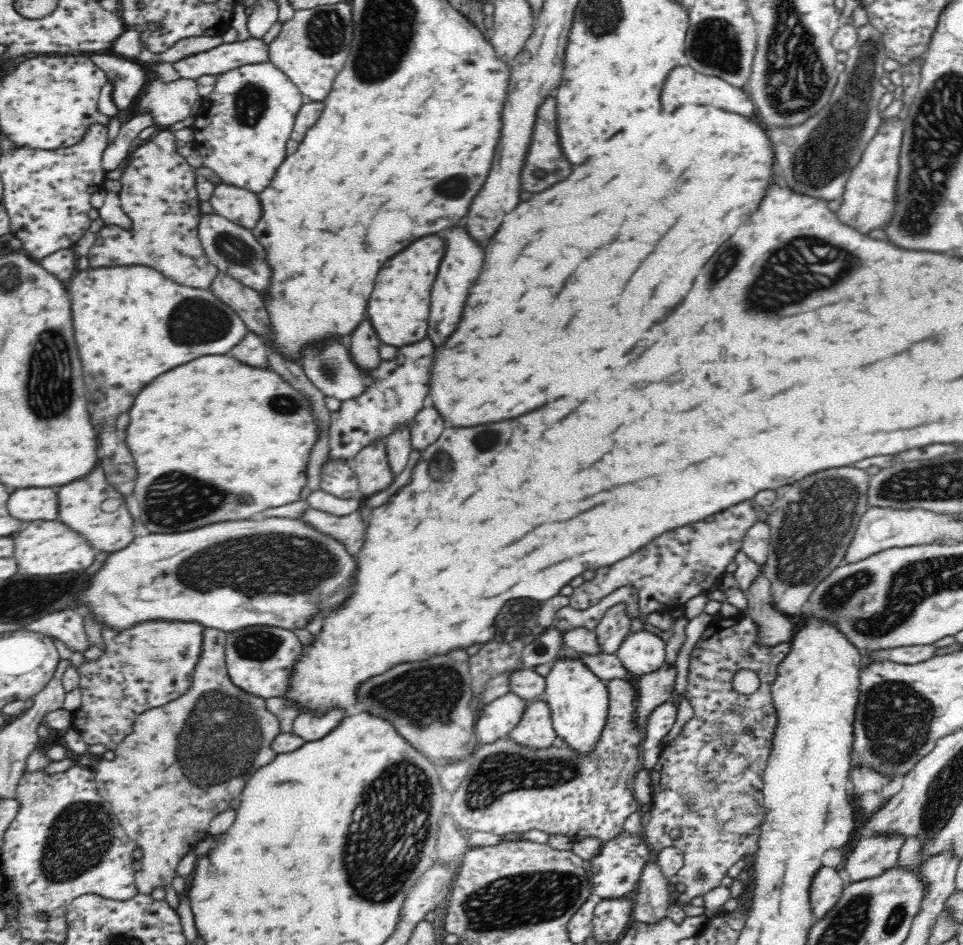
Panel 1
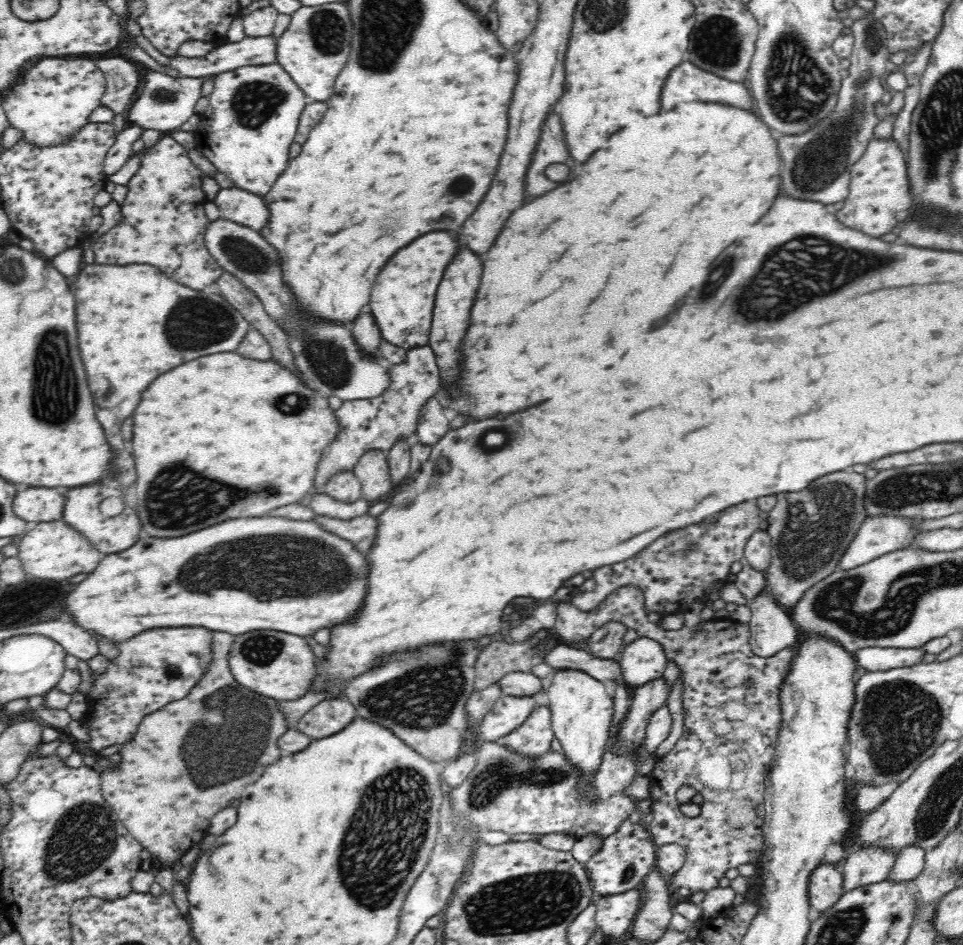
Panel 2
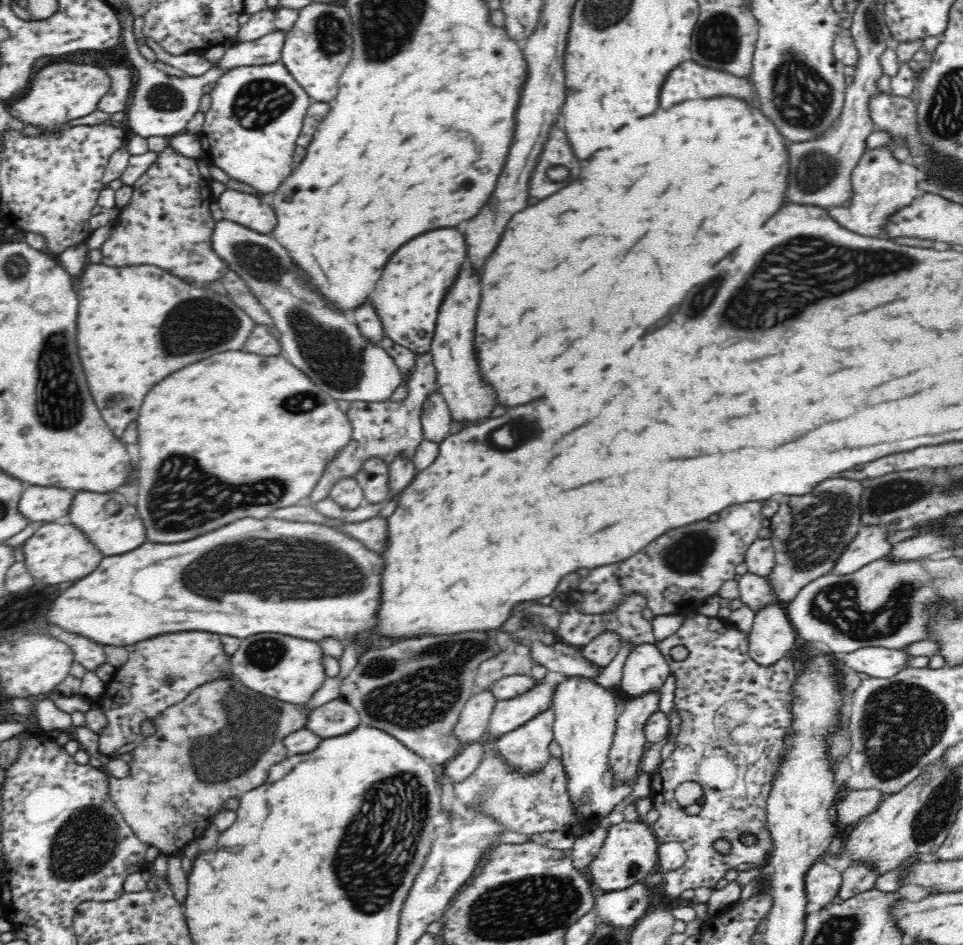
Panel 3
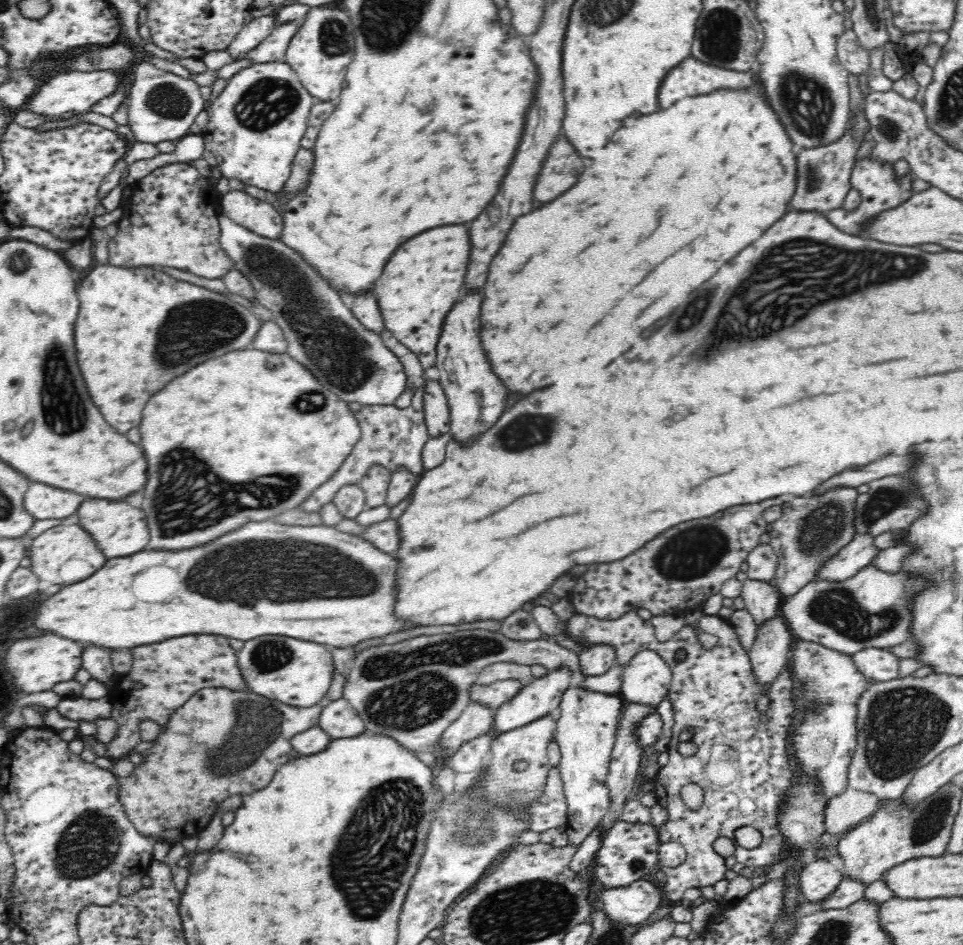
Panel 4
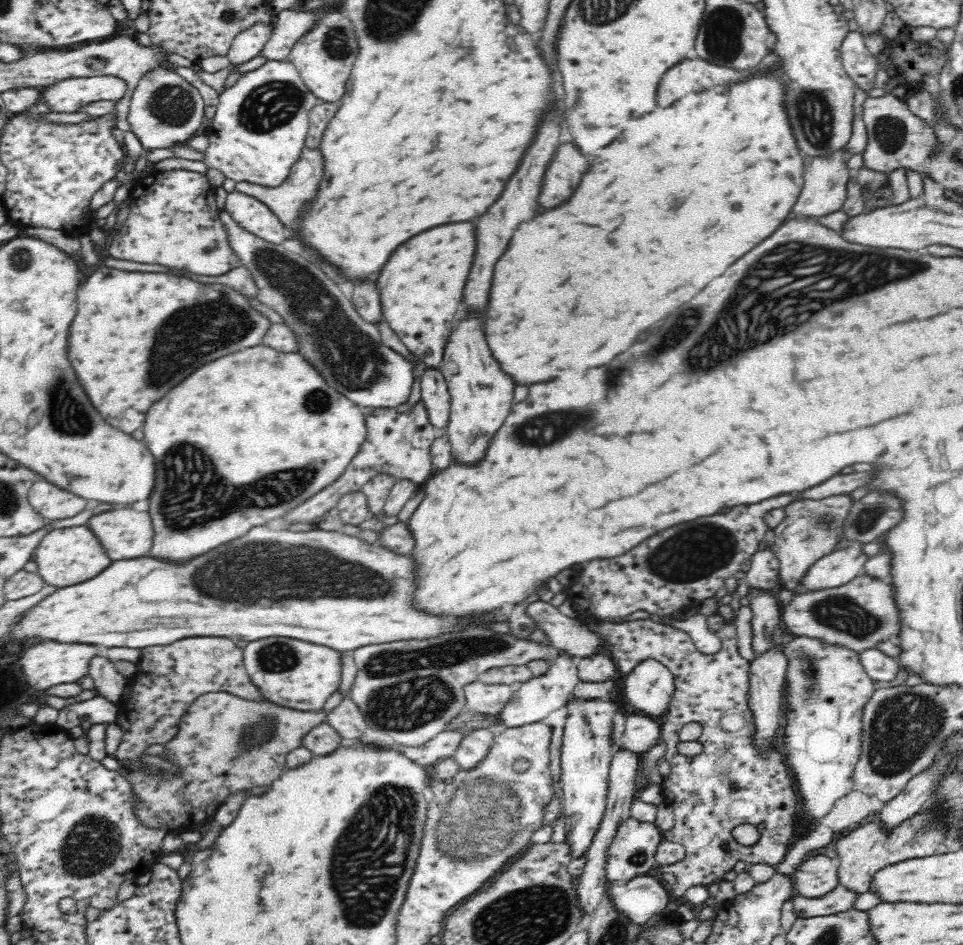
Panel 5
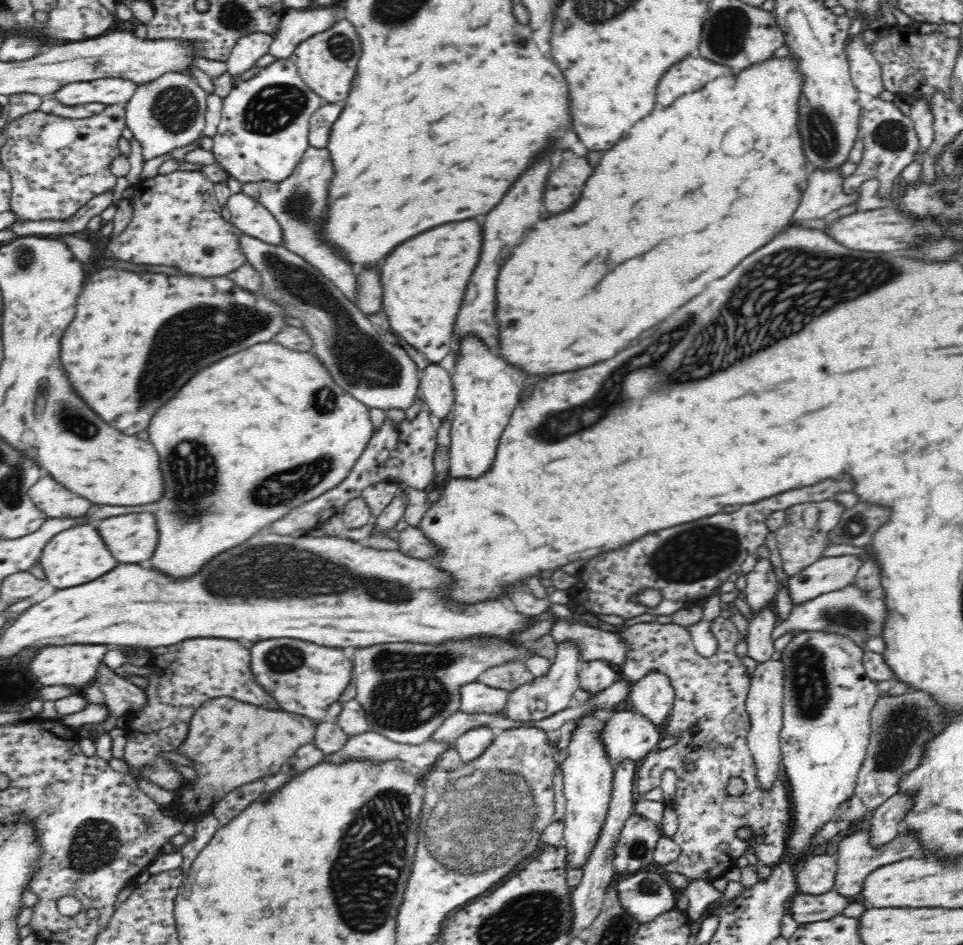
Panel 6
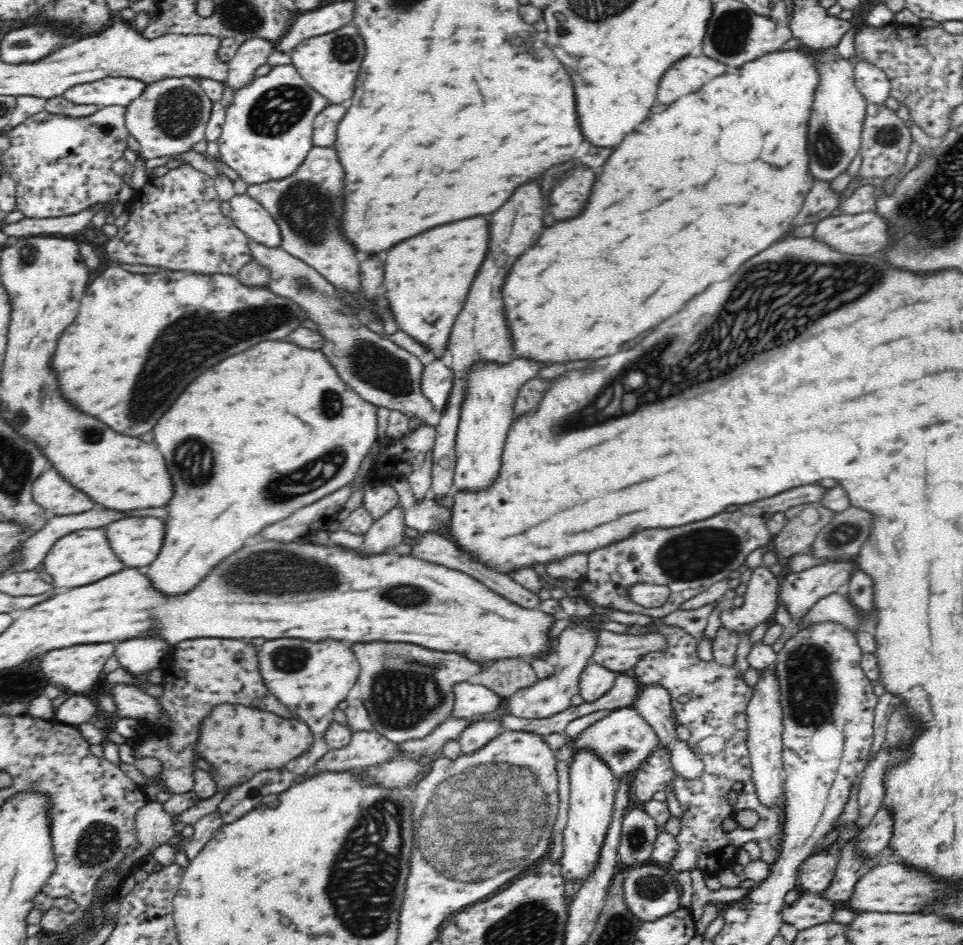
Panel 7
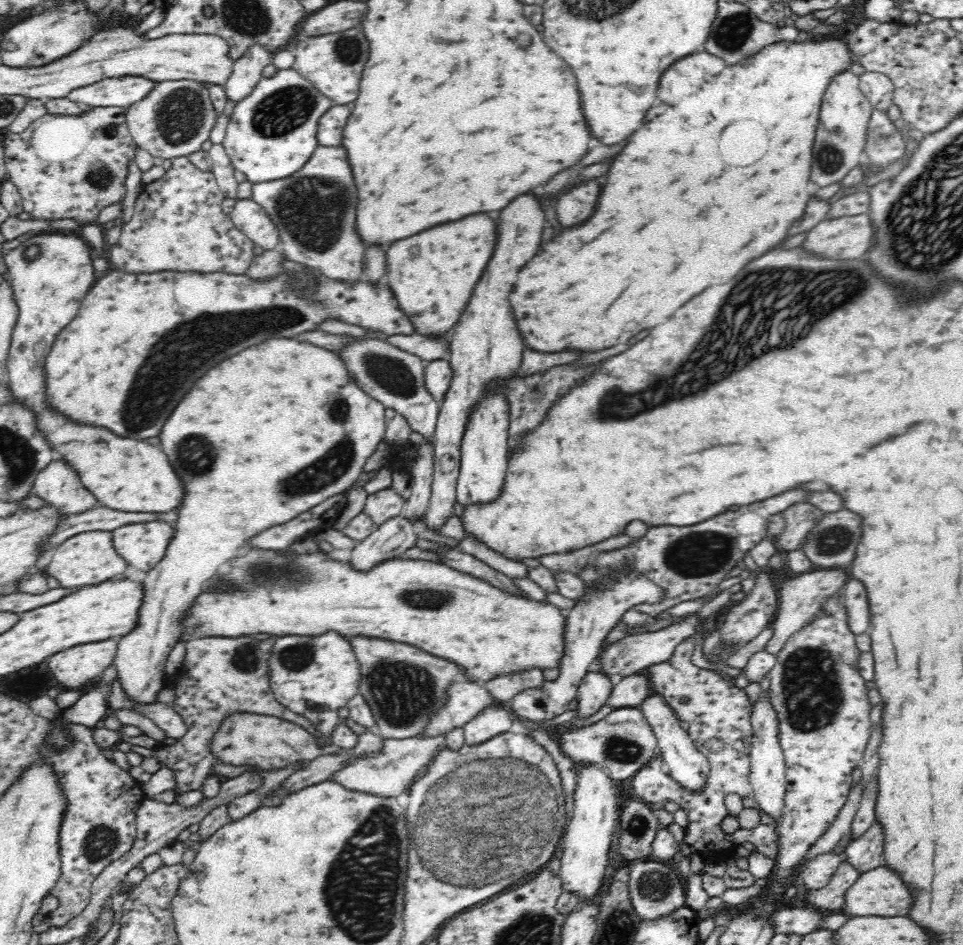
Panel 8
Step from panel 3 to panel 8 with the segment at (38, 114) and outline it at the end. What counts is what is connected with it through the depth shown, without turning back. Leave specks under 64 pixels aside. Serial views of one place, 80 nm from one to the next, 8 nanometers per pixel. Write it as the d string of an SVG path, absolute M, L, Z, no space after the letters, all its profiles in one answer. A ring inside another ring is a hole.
M116 76L76 88L67 97L85 108L118 107L127 110L142 100L156 83L145 76Z

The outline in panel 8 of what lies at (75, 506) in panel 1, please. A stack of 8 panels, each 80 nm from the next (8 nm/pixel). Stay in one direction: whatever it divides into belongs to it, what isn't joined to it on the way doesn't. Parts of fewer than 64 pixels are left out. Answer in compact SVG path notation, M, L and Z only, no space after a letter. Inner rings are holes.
M164 521L128 524L114 530L112 536L116 552L126 560L132 572L145 574L164 558L164 552L173 539L174 528Z

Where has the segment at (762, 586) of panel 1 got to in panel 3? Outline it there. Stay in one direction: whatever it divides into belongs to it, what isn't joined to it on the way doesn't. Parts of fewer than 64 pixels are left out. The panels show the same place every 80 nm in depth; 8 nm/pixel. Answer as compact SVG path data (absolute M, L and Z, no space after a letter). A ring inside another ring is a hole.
M778 604L766 605L755 614L748 636L752 661L762 667L771 667L794 648L796 635L786 611Z

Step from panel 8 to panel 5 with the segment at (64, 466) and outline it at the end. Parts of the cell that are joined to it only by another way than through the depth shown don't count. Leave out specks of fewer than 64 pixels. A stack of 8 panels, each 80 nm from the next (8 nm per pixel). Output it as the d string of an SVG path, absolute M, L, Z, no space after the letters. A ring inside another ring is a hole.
M40 478L29 488L28 500L34 510L50 521L72 518L92 504L44 478Z

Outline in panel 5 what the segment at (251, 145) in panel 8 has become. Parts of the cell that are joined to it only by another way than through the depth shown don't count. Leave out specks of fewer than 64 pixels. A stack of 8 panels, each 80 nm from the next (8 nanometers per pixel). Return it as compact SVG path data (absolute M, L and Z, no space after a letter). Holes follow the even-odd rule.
M269 60L260 68L244 73L233 86L219 94L218 110L206 130L209 140L209 147L205 150L208 166L217 168L237 183L261 184L270 188L282 184L302 154L309 131L309 114L320 103L289 60Z

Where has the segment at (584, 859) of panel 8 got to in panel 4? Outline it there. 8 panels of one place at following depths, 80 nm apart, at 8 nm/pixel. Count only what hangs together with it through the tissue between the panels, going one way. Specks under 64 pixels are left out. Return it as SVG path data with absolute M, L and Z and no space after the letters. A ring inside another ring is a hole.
M568 687L562 695L560 719L555 728L555 739L559 744L561 759L559 762L563 792L568 808L567 824L568 844L577 848L598 828L607 814L609 791L606 784L611 754L616 742L616 718L621 715L621 697Z

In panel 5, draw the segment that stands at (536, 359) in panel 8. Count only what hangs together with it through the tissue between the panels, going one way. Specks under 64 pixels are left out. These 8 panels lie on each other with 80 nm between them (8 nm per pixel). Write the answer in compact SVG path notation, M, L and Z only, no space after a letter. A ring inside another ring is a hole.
M464 314L460 322L457 318L451 335L444 351L444 366L440 368L442 375L446 377L451 396L451 413L445 433L452 445L451 463L473 467L486 456L492 437L510 414L516 382L492 358L492 352L484 338L482 320L476 320L474 314Z

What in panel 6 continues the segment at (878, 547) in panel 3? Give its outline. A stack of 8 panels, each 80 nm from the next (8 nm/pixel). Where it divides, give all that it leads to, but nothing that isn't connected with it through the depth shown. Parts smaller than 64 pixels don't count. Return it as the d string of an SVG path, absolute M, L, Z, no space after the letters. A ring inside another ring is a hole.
M857 555L821 558L800 570L798 574L789 576L788 594L793 606L853 585L861 564L862 560Z

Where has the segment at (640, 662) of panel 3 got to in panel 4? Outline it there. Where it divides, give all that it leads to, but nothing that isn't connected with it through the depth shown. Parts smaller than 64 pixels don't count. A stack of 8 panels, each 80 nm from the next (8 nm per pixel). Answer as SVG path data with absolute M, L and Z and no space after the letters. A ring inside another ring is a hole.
M644 649L642 652L636 653L628 666L624 667L621 696L631 703L650 705L652 710L655 711L659 704L670 696L672 680L673 674L668 663L652 649Z

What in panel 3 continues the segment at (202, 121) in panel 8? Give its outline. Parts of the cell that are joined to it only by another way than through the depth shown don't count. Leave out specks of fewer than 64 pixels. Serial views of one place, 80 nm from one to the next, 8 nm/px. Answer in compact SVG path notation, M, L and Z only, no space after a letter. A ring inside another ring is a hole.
M122 17L120 21L122 27L122 44L128 54L128 60L134 68L136 86L132 90L132 102L128 106L128 114L125 114L125 128L135 132L136 135L145 139L152 137L164 137L170 139L172 136L187 132L186 125L194 114L199 112L200 98L204 95L204 85L217 80L226 74L226 68L212 67L202 76L189 76L186 78L175 75L168 75L166 72L155 67L146 57L141 54L136 37L132 33L131 22L128 17Z

